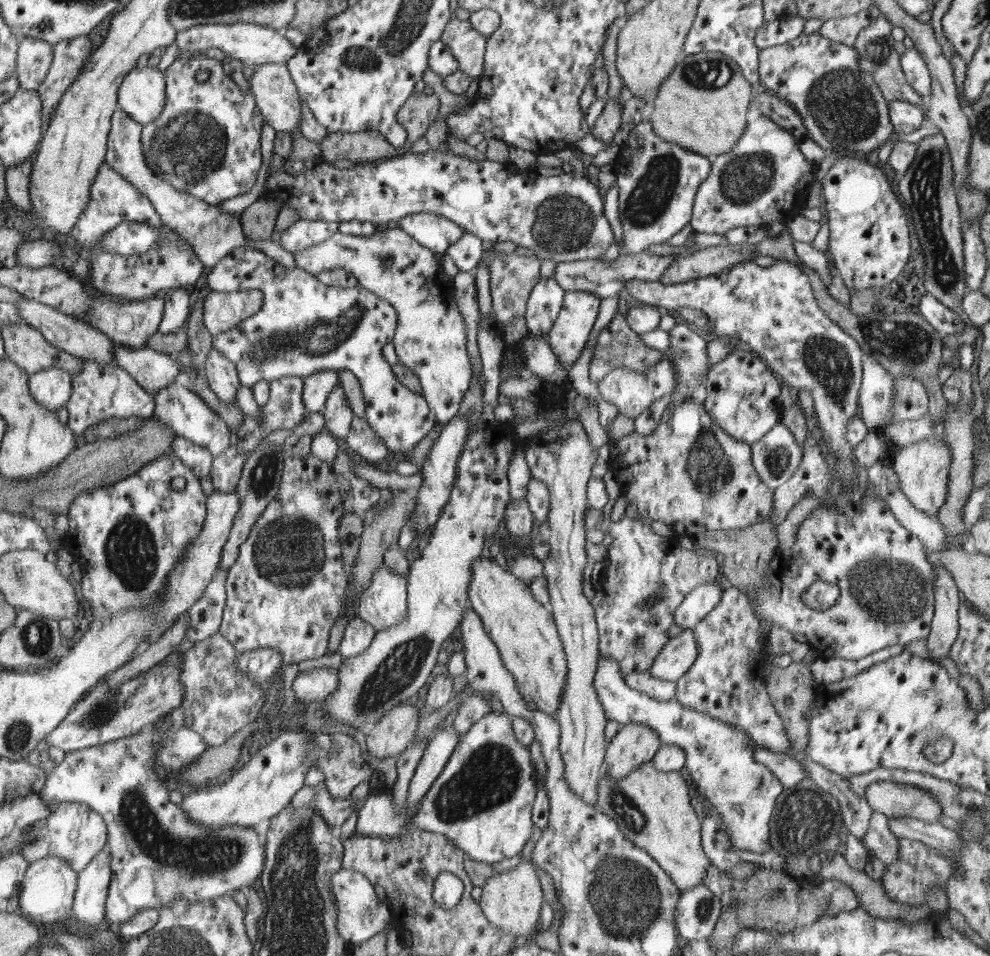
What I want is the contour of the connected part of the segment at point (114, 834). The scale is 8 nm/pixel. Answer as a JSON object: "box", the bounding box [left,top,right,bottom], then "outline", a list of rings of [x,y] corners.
{"box":[34,722,267,926],"outline":[[[156,722],[148,724],[136,734],[114,740],[113,743],[70,751],[65,754],[64,760],[54,768],[54,771],[48,775],[48,781],[46,781],[45,787],[42,788],[38,793],[38,796],[34,798],[34,800],[39,801],[42,805],[48,806],[50,806],[52,801],[54,803],[82,803],[89,808],[92,808],[95,812],[100,813],[101,816],[105,818],[105,824],[109,826],[109,844],[107,847],[109,848],[109,854],[112,858],[110,862],[112,880],[110,880],[105,902],[105,917],[107,924],[110,926],[116,926],[127,922],[128,920],[133,919],[133,917],[140,911],[146,911],[147,909],[161,910],[163,907],[168,907],[171,903],[174,903],[174,900],[182,900],[182,898],[186,898],[186,902],[189,902],[189,904],[192,905],[196,900],[214,900],[216,896],[224,896],[226,894],[232,895],[236,890],[254,886],[254,882],[258,880],[258,877],[261,876],[262,871],[265,868],[267,856],[266,846],[262,840],[258,843],[254,827],[222,825],[222,827],[216,827],[216,829],[213,830],[212,827],[195,824],[194,821],[189,820],[183,810],[183,806],[172,804],[172,802],[166,798],[164,782],[162,782],[162,778],[158,778],[158,774],[154,774],[154,772],[156,772],[156,765],[158,765],[158,751],[160,750],[162,750],[162,730],[158,728],[158,722]]]}

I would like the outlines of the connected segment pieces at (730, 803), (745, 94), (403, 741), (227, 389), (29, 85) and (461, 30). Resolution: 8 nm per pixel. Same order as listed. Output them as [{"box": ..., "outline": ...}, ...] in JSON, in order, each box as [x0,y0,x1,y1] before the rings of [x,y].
[{"box":[594,652,784,854],"outline":[[[600,652],[598,656],[599,666],[594,685],[606,717],[616,720],[620,727],[638,722],[648,724],[657,730],[662,743],[680,746],[688,754],[684,771],[689,773],[696,795],[698,791],[700,798],[712,805],[712,812],[723,816],[733,847],[760,854],[772,850],[769,839],[773,812],[784,786],[772,770],[758,762],[757,741],[740,728],[694,709],[687,709],[676,698],[661,701],[646,693],[639,693],[625,683],[617,660],[606,659]]]},{"box":[650,52,752,159],"outline":[[[721,52],[688,55],[659,87],[650,123],[662,139],[702,156],[712,159],[728,154],[737,146],[749,124],[746,114],[752,94],[750,83],[742,76],[741,65],[733,57]]]},{"box":[366,705,419,760],"outline":[[[398,705],[390,709],[366,737],[368,754],[380,760],[399,755],[415,739],[419,707]]]},{"box":[205,346,241,404],"outline":[[[212,346],[206,360],[205,370],[208,386],[217,394],[218,400],[222,400],[224,404],[235,404],[241,381],[233,362],[222,357],[221,353],[218,353]]]},{"box":[17,36,54,92],"outline":[[[24,36],[20,39],[20,50],[17,51],[17,71],[19,88],[38,92],[50,67],[53,66],[54,47],[49,41]]]},{"box":[440,18,488,79],"outline":[[[454,18],[440,41],[452,49],[458,68],[475,79],[485,70],[485,50],[488,38],[479,33],[468,20]]]}]

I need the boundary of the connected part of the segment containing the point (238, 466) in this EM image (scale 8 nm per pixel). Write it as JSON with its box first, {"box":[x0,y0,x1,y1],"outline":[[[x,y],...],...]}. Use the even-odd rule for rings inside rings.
{"box":[210,442,250,492],"outline":[[[234,442],[220,456],[213,457],[210,478],[215,492],[235,492],[241,480],[241,472],[250,454],[238,452]]]}

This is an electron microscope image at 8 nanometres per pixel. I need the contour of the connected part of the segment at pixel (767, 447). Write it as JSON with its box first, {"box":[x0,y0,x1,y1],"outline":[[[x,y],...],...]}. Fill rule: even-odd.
{"box":[753,424,803,490],"outline":[[[778,424],[753,445],[754,468],[772,490],[790,480],[802,459],[803,451],[784,424]]]}

